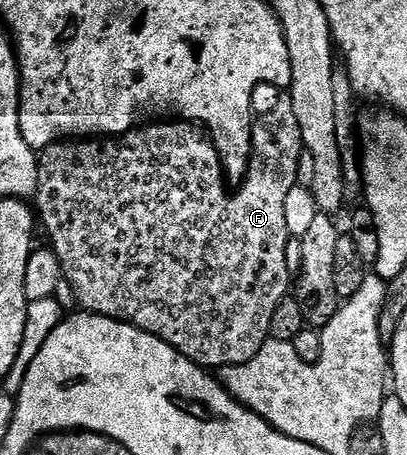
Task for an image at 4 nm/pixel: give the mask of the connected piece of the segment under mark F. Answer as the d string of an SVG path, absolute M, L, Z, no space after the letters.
M280 92L276 98L276 102L272 102L264 111L257 113L254 118L252 127L252 159L248 165L248 177L240 183L235 192L230 192L230 187L224 176L224 166L220 163L220 157L216 151L216 143L210 137L207 129L201 128L197 123L185 122L183 120L160 120L155 124L144 124L135 130L128 130L125 134L115 136L92 136L87 140L65 140L63 142L55 142L46 147L39 155L36 164L36 193L34 195L34 210L44 221L44 226L48 229L48 238L50 248L58 256L60 261L60 273L63 281L72 285L72 290L76 293L76 298L81 302L83 309L89 314L101 314L107 318L117 318L120 322L129 322L131 326L136 326L139 330L150 332L154 336L158 336L162 340L166 340L166 344L170 344L182 356L186 356L191 362L198 363L199 366L205 368L219 368L221 366L233 366L234 364L246 364L246 360L250 360L254 356L258 356L260 349L264 347L264 343L270 337L270 320L274 320L274 308L278 308L278 304L282 304L284 298L290 294L290 274L288 278L288 242L290 243L290 235L286 228L286 196L290 196L290 188L298 185L296 178L300 174L300 157L305 157L304 141L302 140L302 132L298 128L298 116L294 116L294 104L292 103L291 93Z

